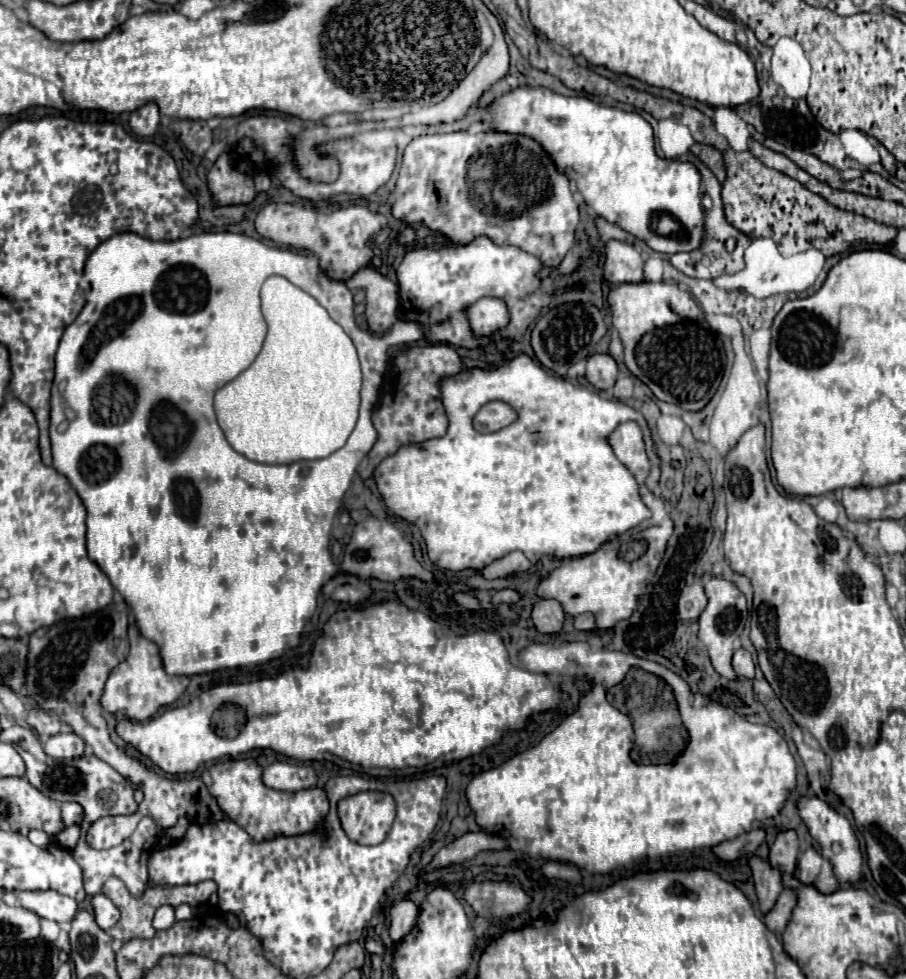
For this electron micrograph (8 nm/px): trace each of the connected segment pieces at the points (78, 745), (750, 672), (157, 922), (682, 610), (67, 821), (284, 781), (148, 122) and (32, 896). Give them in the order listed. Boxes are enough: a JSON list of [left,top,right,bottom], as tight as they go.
[[44,733,86,759],[732,649,754,679],[154,905,176,929],[678,581,706,623],[60,803,82,827],[262,761,316,791],[130,103,160,137],[18,891,78,923]]

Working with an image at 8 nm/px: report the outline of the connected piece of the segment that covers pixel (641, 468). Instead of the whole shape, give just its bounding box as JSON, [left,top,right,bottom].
[608,421,656,497]

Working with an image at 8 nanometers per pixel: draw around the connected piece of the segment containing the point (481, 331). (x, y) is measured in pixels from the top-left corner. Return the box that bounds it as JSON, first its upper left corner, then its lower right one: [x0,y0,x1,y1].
[466,297,508,337]

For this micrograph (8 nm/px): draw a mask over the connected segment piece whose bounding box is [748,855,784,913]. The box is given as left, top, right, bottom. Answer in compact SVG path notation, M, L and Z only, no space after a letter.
M752 855L748 859L748 865L750 865L752 875L754 875L754 885L756 885L756 895L758 895L758 901L760 901L760 911L768 913L774 907L778 895L784 889L782 871L778 867L770 865L768 861L764 861L758 855Z

